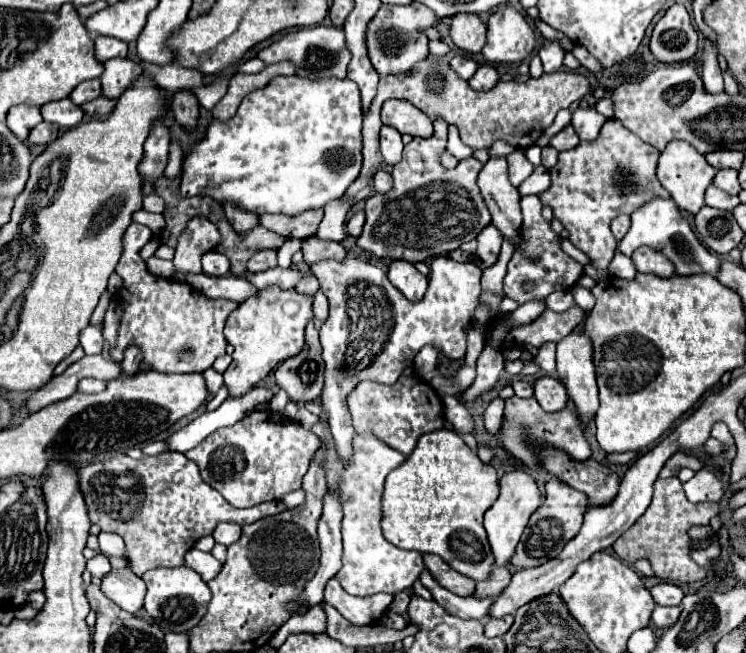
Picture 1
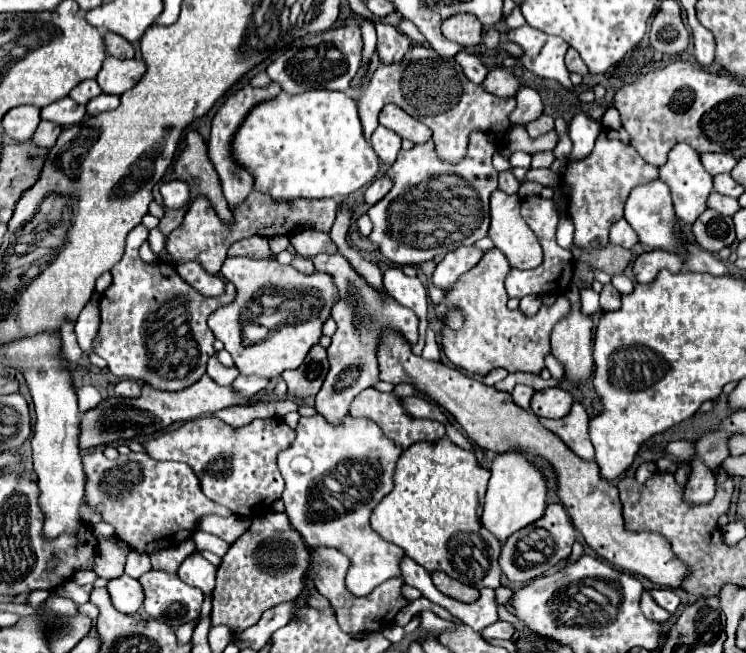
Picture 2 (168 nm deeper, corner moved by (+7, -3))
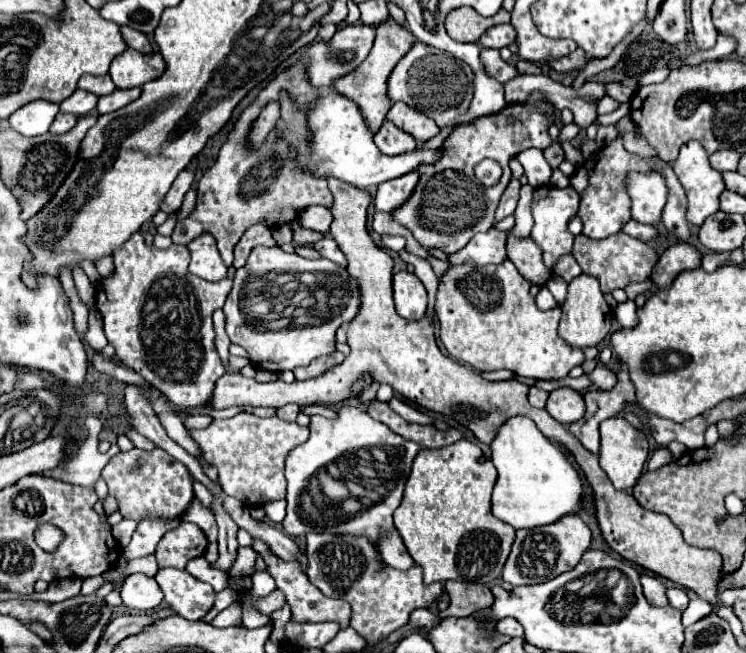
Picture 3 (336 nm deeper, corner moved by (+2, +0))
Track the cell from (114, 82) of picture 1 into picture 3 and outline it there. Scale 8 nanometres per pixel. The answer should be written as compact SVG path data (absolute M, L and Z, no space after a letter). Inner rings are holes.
M136 49L122 51L110 65L110 77L116 87L128 89L128 87L140 87L146 81L160 77L164 73L164 59L160 59L160 53L148 53L142 55Z

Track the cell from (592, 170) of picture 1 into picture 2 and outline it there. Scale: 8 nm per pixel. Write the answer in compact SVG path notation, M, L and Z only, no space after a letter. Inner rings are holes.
M601 130L593 152L567 166L561 176L569 190L569 214L575 222L575 244L581 248L597 248L609 242L609 228L623 218L623 204L635 186L657 178L659 170L647 164L633 146L625 146L619 140L617 130Z

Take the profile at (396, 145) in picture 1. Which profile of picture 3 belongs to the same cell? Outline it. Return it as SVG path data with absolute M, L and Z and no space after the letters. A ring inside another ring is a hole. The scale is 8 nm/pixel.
M390 121L382 123L382 127L374 135L374 143L384 155L402 155L402 153L410 153L416 149L416 139L404 133L402 129L398 129Z

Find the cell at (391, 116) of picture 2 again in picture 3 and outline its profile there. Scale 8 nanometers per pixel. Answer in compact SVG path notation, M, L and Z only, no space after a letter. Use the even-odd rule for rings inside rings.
M394 103L388 111L388 121L392 121L396 127L400 127L402 131L414 135L416 141L428 141L432 139L434 135L440 133L438 125L428 119L426 115L410 109L408 105L404 103Z

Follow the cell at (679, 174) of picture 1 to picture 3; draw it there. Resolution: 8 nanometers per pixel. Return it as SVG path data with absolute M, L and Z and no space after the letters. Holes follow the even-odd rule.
M688 141L680 147L680 155L672 167L686 189L688 221L694 225L704 223L708 215L718 211L718 197L726 189L722 175L710 167L708 153L696 141Z

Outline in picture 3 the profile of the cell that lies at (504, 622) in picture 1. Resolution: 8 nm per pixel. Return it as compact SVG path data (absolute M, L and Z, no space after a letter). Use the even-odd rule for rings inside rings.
M506 617L506 619L500 619L496 623L496 631L502 633L502 635L508 635L508 637L524 637L524 631L520 627L520 623L512 617Z

